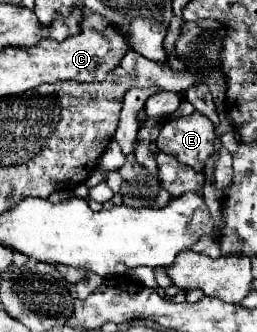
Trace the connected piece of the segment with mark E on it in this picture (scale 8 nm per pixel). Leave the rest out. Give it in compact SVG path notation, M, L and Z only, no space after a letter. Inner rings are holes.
M193 112L191 116L169 120L163 124L157 146L167 154L173 154L185 166L201 172L207 158L215 152L215 126L213 122Z

